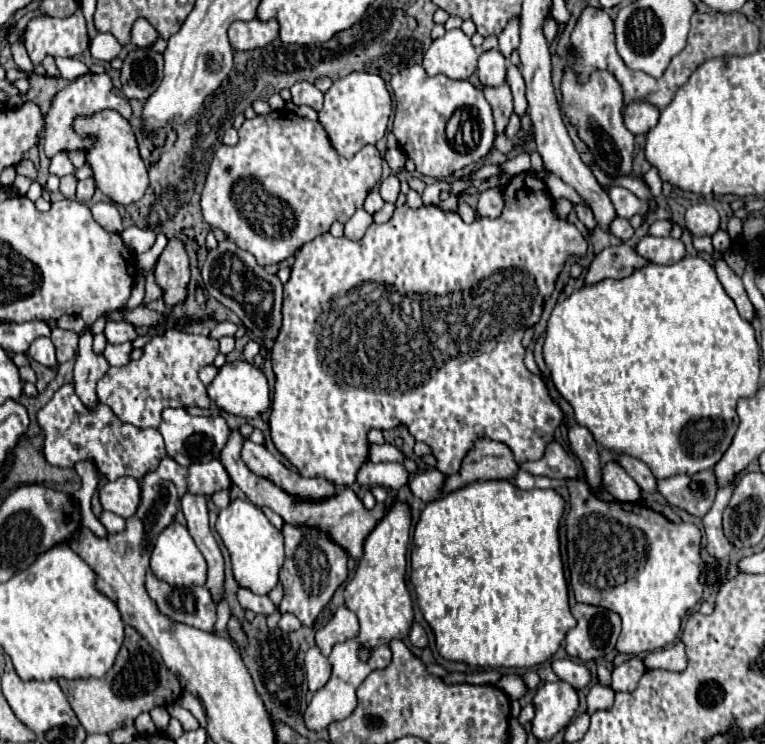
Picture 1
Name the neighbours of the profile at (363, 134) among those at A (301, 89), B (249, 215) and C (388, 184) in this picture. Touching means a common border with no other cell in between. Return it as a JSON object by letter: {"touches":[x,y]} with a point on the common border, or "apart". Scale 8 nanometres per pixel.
{"A":{"touches":[323,102]},"B":{"touches":[334,146]},"C":"apart"}

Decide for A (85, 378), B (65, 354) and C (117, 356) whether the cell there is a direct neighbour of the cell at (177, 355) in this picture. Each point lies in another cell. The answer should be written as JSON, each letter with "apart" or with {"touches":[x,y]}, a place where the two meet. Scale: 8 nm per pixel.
{"A":{"touches":[96,385]},"B":"apart","C":{"touches":[120,365]}}

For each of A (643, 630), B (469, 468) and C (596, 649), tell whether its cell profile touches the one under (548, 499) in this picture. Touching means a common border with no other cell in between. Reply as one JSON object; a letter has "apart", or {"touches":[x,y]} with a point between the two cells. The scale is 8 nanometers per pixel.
{"A":{"touches":[544,489]},"B":{"touches":[477,481]},"C":{"touches":[572,628]}}

